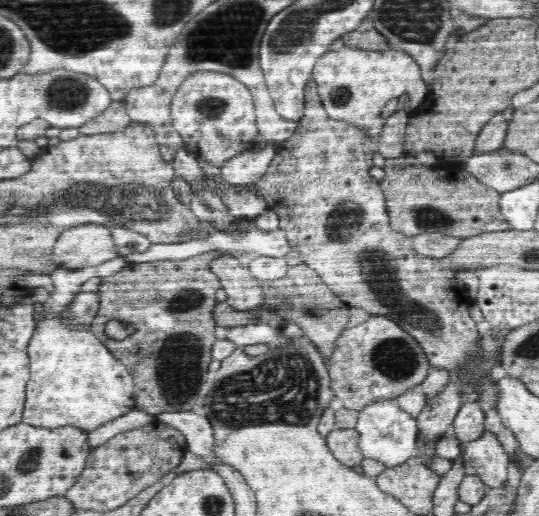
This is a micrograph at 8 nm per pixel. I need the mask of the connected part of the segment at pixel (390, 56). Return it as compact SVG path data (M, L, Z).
M344 46L337 51L325 52L316 61L313 78L327 115L334 120L346 120L352 126L365 130L376 143L385 123L380 113L388 100L403 100L404 95L410 95L411 103L417 107L425 102L426 92L429 91L420 75L416 59L392 46L383 51Z

